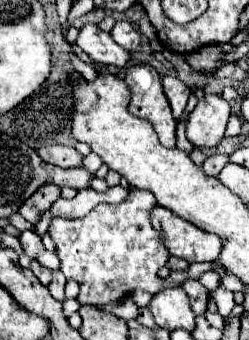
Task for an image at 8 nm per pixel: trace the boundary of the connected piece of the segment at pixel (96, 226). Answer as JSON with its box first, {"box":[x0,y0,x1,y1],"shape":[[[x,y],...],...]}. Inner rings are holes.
{"box":[48,188,218,304],"shape":[[[132,188],[128,190],[128,198],[120,204],[98,204],[94,210],[90,210],[84,218],[54,218],[48,232],[56,244],[58,250],[58,258],[62,262],[60,270],[64,272],[66,278],[74,278],[80,284],[80,294],[78,294],[78,302],[82,304],[118,304],[122,298],[126,298],[130,292],[134,290],[149,290],[149,293],[158,293],[164,289],[182,284],[188,278],[198,278],[200,274],[214,270],[214,266],[218,266],[216,262],[202,262],[202,264],[190,264],[188,270],[181,272],[171,272],[166,279],[158,276],[158,270],[166,264],[168,260],[168,250],[162,246],[156,230],[150,226],[150,210],[156,206],[154,194],[150,194],[148,190],[138,190]]]}

